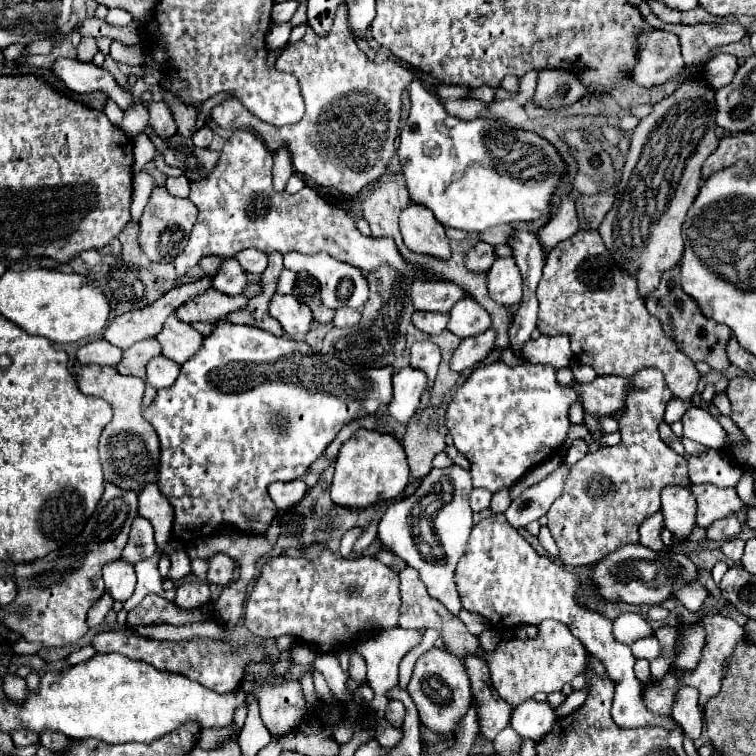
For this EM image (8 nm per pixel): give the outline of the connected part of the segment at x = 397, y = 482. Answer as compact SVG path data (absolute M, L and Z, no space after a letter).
M357 430L339 450L335 458L335 476L331 498L343 508L367 508L397 498L409 482L409 464L401 442L391 434L373 430Z

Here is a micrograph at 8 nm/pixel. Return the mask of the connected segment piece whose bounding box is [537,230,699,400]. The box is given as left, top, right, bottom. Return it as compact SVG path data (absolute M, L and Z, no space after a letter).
M579 230L573 238L549 252L537 286L537 300L537 330L547 336L569 334L573 354L597 374L631 378L643 368L657 368L665 374L673 396L689 400L695 394L699 384L695 364L663 334L659 320L647 314L635 278L627 278L615 266L597 230Z

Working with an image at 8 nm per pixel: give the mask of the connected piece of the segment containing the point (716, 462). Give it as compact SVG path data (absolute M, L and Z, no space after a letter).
M709 450L705 456L689 456L689 478L693 484L737 486L743 470L731 466L731 462L719 452Z

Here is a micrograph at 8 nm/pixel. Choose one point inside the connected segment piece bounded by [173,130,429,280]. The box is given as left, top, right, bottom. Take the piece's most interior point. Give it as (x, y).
(238, 208)

